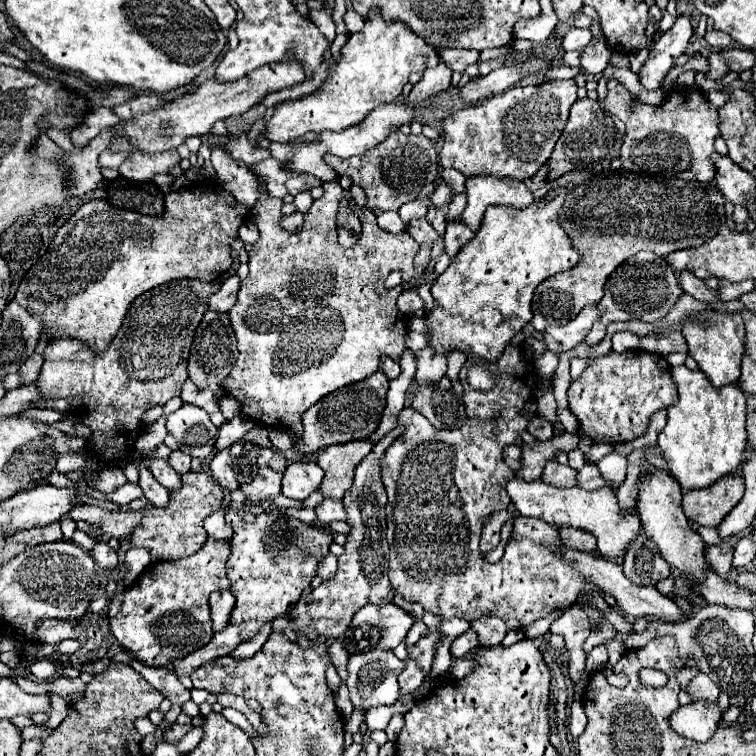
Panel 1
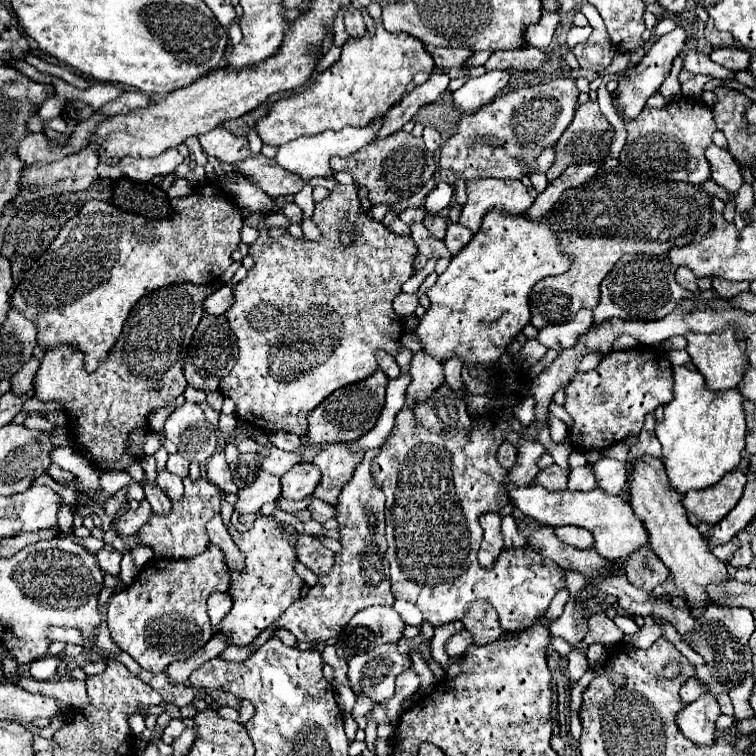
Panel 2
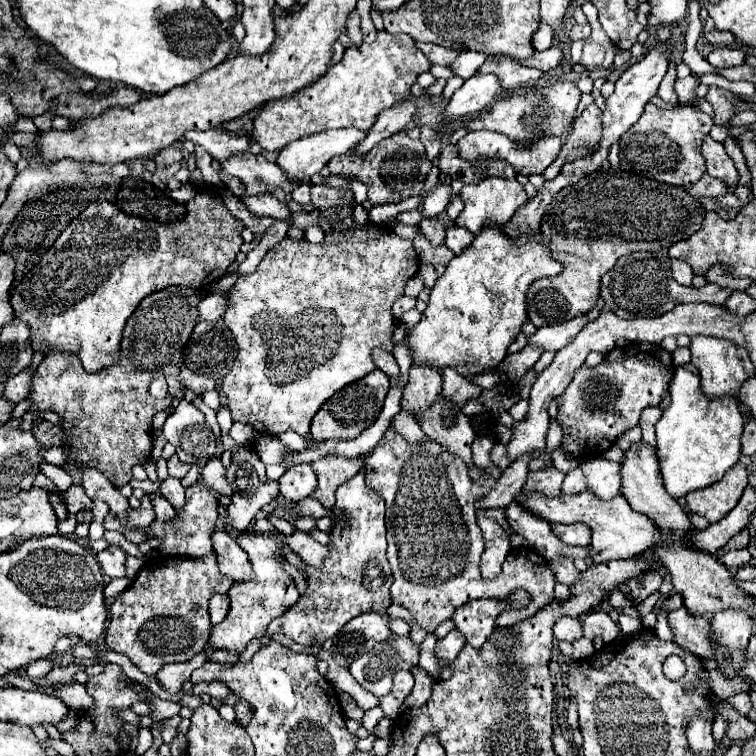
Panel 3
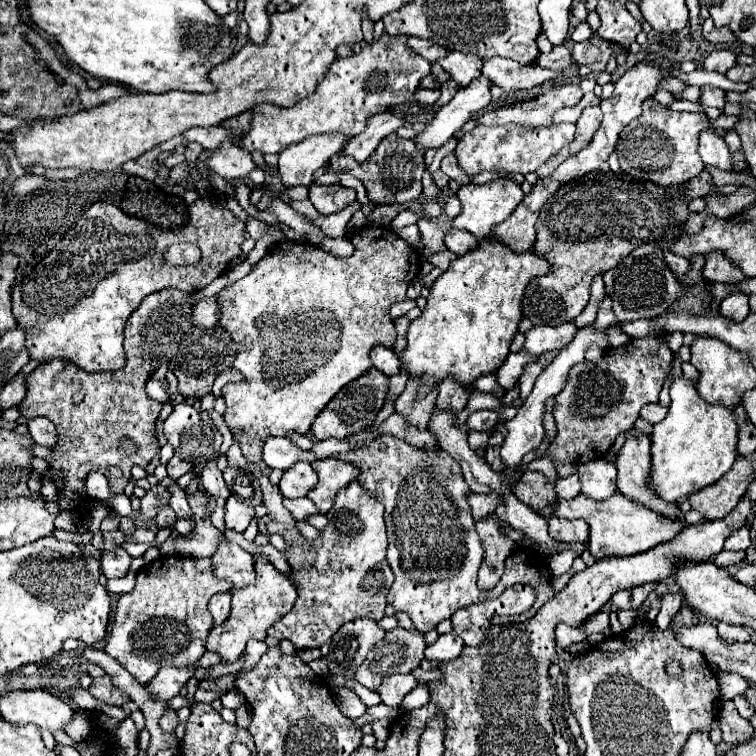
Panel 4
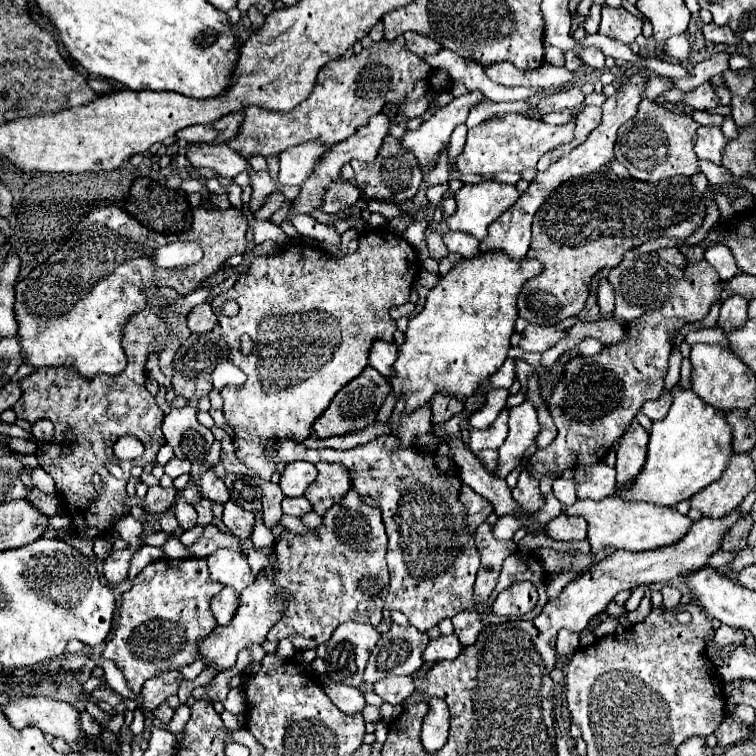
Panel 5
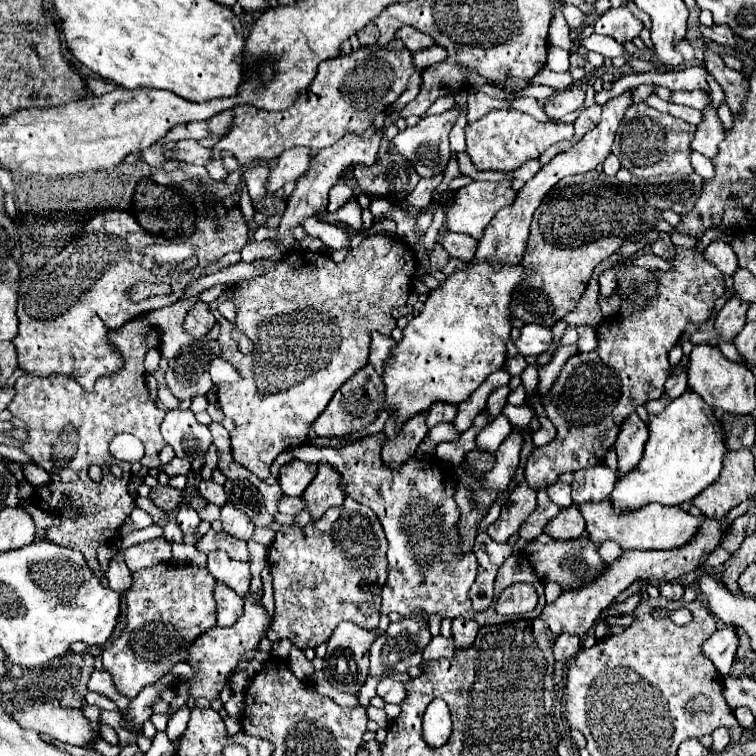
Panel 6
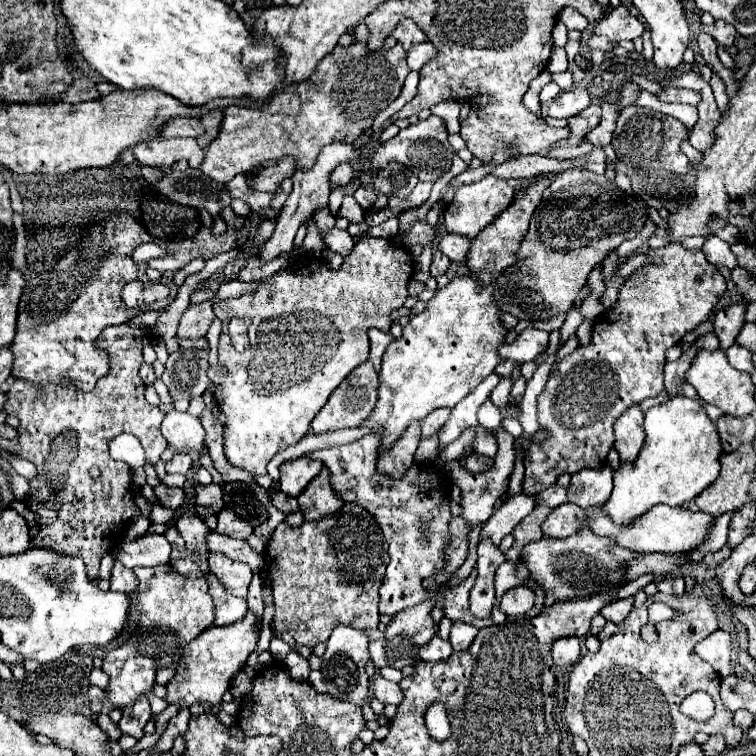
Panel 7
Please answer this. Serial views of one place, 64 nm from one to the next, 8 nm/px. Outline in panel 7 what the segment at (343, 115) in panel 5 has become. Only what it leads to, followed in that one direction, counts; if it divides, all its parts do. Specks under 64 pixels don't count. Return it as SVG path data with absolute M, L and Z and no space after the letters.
M362 42L346 48L336 46L318 62L316 72L306 82L284 86L266 106L224 108L220 132L204 148L200 170L222 184L228 184L236 174L260 168L264 162L278 162L282 156L294 156L298 170L310 170L326 144L350 144L362 130L370 128L374 118L398 98L408 72L402 44L392 50L370 50Z

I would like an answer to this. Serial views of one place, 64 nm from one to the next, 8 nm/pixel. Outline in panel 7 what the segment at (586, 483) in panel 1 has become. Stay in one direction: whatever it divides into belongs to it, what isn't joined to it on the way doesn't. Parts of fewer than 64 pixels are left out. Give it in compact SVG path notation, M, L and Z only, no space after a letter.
M552 484L550 488L546 488L546 490L538 492L538 494L534 496L534 500L536 500L536 504L540 504L540 502L542 502L544 506L556 508L558 504L568 502L568 494L566 494L566 488L564 488L564 486L560 486L560 484Z

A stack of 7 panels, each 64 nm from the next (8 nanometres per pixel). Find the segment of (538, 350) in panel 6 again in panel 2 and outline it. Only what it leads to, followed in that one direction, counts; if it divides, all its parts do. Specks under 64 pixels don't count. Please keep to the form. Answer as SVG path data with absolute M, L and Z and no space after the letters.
M584 310L578 312L576 318L572 322L564 322L564 324L550 324L544 326L536 340L540 344L544 344L546 348L552 348L556 352L570 348L572 344L576 344L576 340L592 326L592 310Z

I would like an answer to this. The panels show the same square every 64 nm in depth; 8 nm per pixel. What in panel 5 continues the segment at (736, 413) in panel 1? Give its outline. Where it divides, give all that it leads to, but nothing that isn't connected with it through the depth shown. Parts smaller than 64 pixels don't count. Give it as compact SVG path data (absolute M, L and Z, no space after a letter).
M676 388L674 390L674 402L666 414L666 418L656 420L650 430L650 442L648 442L648 456L646 464L638 476L638 480L632 480L630 484L624 484L618 488L618 496L624 500L634 500L634 502L652 502L658 506L676 506L682 500L690 500L694 494L698 494L702 488L708 484L716 482L732 454L732 432L726 426L724 416L710 404L706 404L700 396L696 396L694 390L690 388Z

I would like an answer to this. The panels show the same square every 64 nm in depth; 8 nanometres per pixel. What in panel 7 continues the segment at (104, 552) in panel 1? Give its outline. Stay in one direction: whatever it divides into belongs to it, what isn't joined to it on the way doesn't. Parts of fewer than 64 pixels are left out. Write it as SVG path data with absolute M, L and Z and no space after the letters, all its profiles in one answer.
M116 562L114 570L112 570L112 578L110 578L110 590L132 594L132 592L136 592L136 588L138 588L138 580L136 580L134 572L124 568L120 562Z

